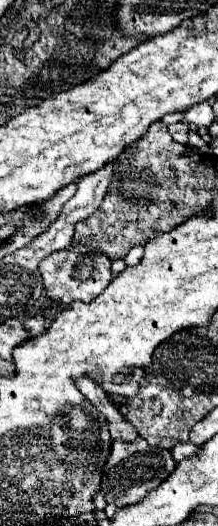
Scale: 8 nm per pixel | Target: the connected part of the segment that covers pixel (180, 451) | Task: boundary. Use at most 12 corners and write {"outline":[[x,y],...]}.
{"outline":[[177,444],[171,450],[173,458],[181,462],[191,454],[201,454],[201,448],[191,444]]}

